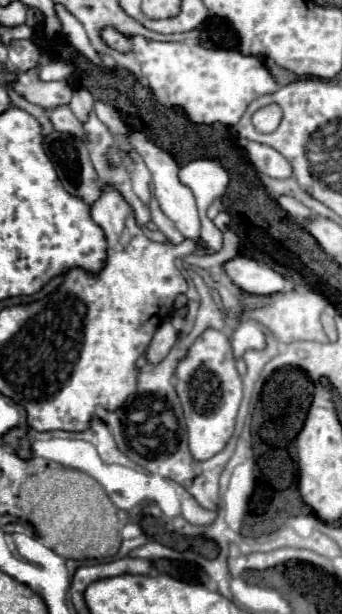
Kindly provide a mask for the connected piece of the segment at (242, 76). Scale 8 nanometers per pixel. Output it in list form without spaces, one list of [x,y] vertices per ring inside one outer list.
[[[114,27],[102,29],[100,37],[112,49],[134,53],[158,101],[166,107],[182,107],[194,123],[236,125],[258,95],[278,89],[260,57],[248,57],[236,49],[188,45],[184,41],[148,41],[142,35],[118,33]]]

